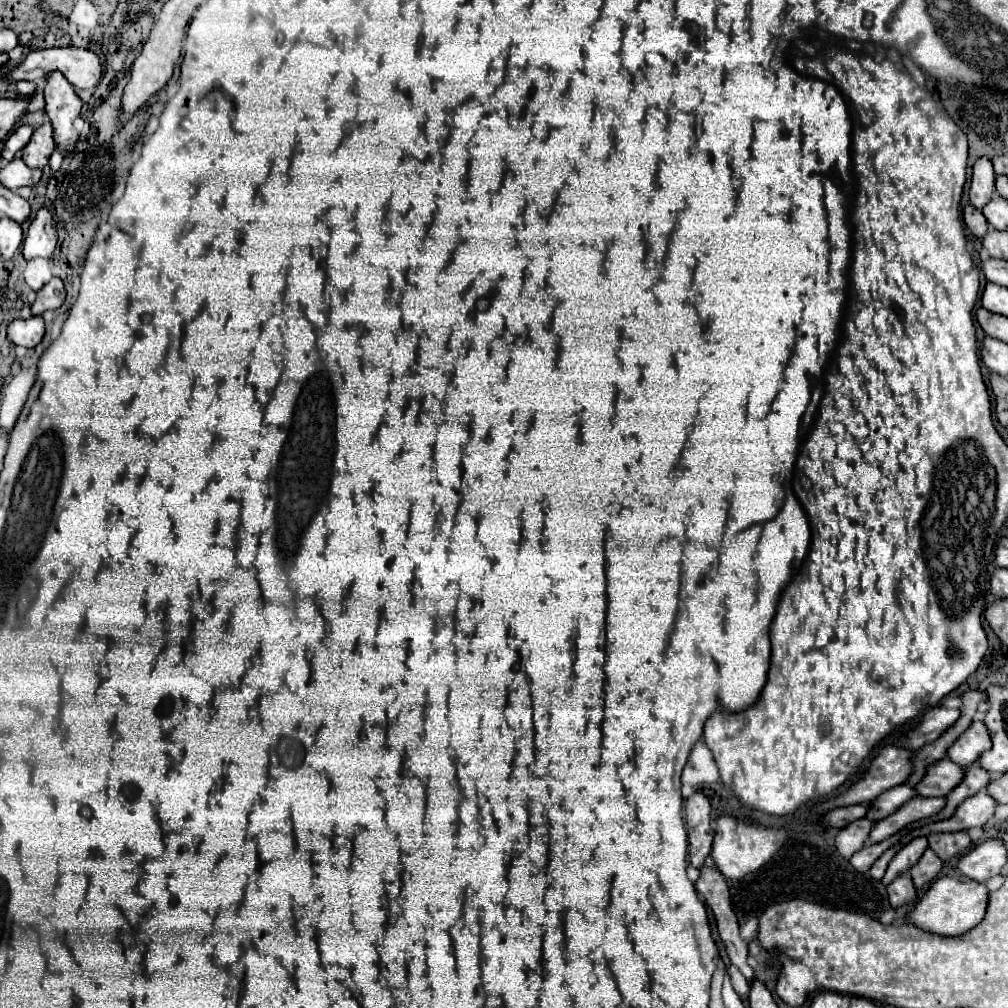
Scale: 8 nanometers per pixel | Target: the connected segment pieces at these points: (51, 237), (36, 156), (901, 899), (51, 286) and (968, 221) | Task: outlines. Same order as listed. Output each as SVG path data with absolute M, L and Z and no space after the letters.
M40 208L28 228L26 238L24 238L22 254L26 260L32 260L36 256L50 258L56 242L58 242L58 236L56 236L52 214L46 208Z
M42 124L34 130L28 146L24 146L22 150L22 160L30 166L30 168L44 168L50 160L52 150L56 148L54 142L54 132L50 124Z
M908 872L900 874L900 878L894 878L888 884L886 890L888 890L888 896L890 896L890 904L892 906L900 906L900 904L916 898L916 888L914 888L912 878L910 878Z
M52 278L42 290L38 290L36 294L36 302L30 306L32 308L32 316L42 314L44 310L56 310L62 306L64 302L64 284L60 278Z
M972 204L964 206L964 224L968 226L968 230L976 236L976 238L982 238L986 234L986 228L988 228L988 222L984 218L984 214L980 210L976 210Z

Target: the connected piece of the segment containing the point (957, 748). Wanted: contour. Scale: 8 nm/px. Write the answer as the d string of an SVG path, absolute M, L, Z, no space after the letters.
M976 718L976 720L972 722L972 726L948 748L946 756L948 756L952 762L960 764L960 766L968 766L968 764L976 762L978 756L980 756L984 750L988 750L990 746L992 746L992 742L990 742L988 730L986 730L986 726L982 724L982 720Z

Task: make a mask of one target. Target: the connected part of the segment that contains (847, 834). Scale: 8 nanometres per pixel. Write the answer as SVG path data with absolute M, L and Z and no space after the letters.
M860 818L860 820L848 824L844 830L840 830L834 840L838 854L842 854L842 858L848 860L856 850L860 850L864 846L870 828L872 828L872 820Z

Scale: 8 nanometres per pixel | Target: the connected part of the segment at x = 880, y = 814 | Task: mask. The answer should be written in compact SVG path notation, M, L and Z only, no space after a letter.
M906 784L894 786L894 788L882 792L882 794L870 804L866 818L876 818L876 820L886 818L886 816L892 814L896 808L900 808L900 804L908 802L908 800L914 798L914 796L916 796L914 788L910 788L910 786L906 786Z

